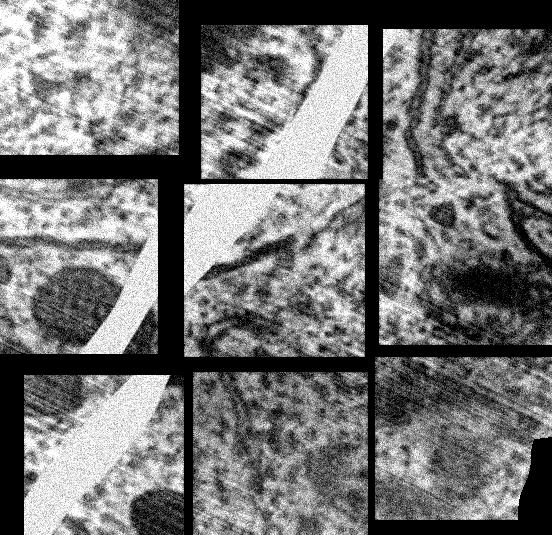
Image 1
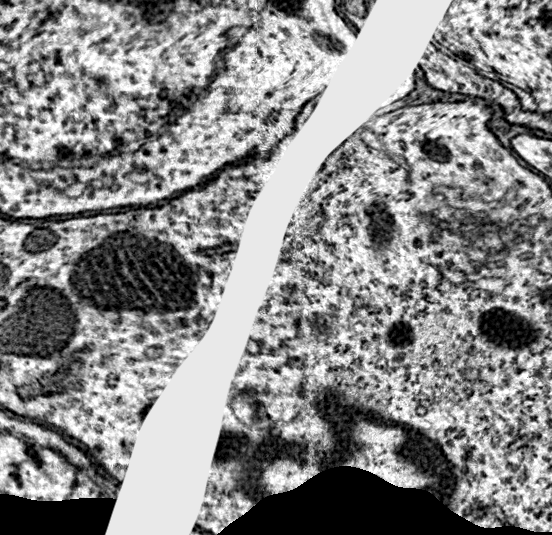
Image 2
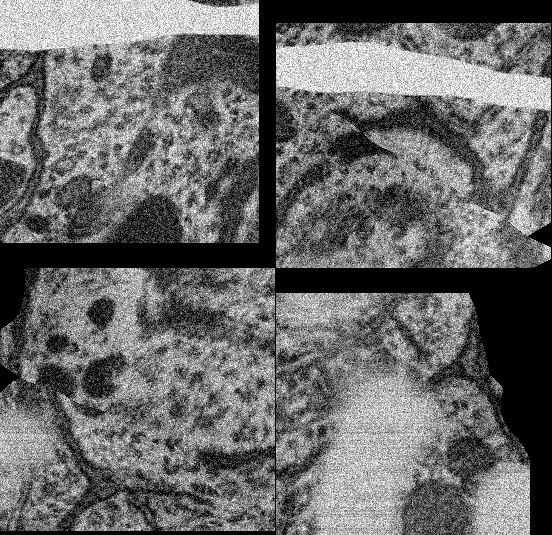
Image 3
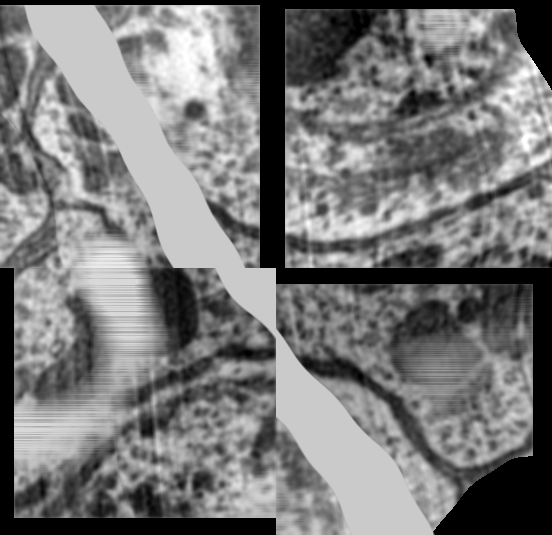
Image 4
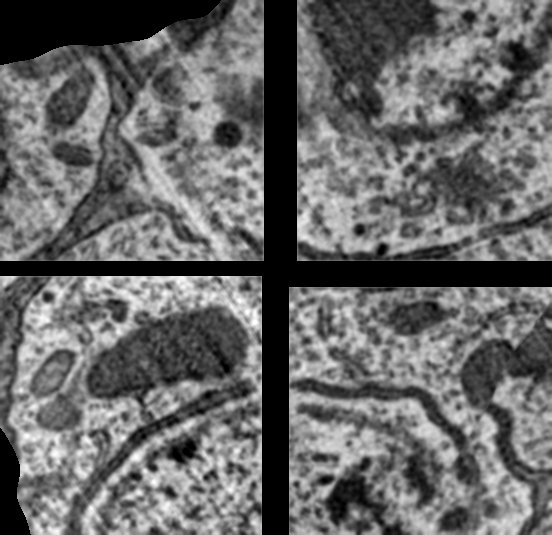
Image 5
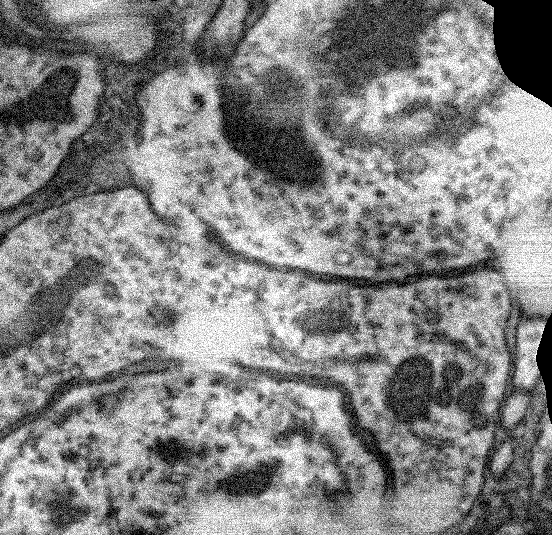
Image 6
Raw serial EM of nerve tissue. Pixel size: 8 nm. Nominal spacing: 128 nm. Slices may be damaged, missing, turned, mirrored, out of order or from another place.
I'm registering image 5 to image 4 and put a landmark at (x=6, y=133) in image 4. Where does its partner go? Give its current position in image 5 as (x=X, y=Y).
(x=68, y=95)

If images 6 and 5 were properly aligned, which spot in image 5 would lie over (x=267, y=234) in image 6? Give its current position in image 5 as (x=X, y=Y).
(x=328, y=226)

